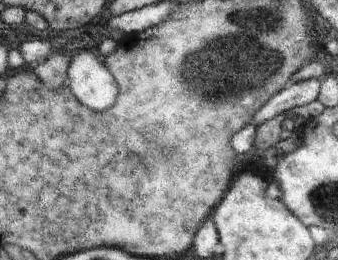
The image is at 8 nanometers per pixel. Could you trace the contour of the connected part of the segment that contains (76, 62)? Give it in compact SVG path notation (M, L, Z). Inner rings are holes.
M81 50L70 60L67 86L85 106L101 113L119 97L119 84L101 56Z

